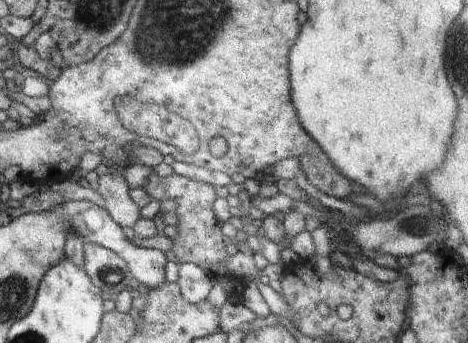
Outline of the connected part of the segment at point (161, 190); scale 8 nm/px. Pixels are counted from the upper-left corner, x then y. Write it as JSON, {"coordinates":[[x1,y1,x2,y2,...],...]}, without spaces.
{"coordinates":[[152,173,148,176,143,189,151,196,152,200,163,201,165,198,173,198,178,203,175,210,178,217,176,228,180,232,172,239,171,249,178,264,197,263,211,277,212,282,216,280,218,284,225,288,230,299,237,292,240,292,245,286,242,280,237,280,236,277,226,277,228,271,222,268,222,261,226,258,226,252,224,252,226,246,223,243,224,233,220,230,220,226,216,224,214,212,212,212,212,200,217,198,214,186,208,186,208,184,194,178,190,179,176,173,167,177]]}

